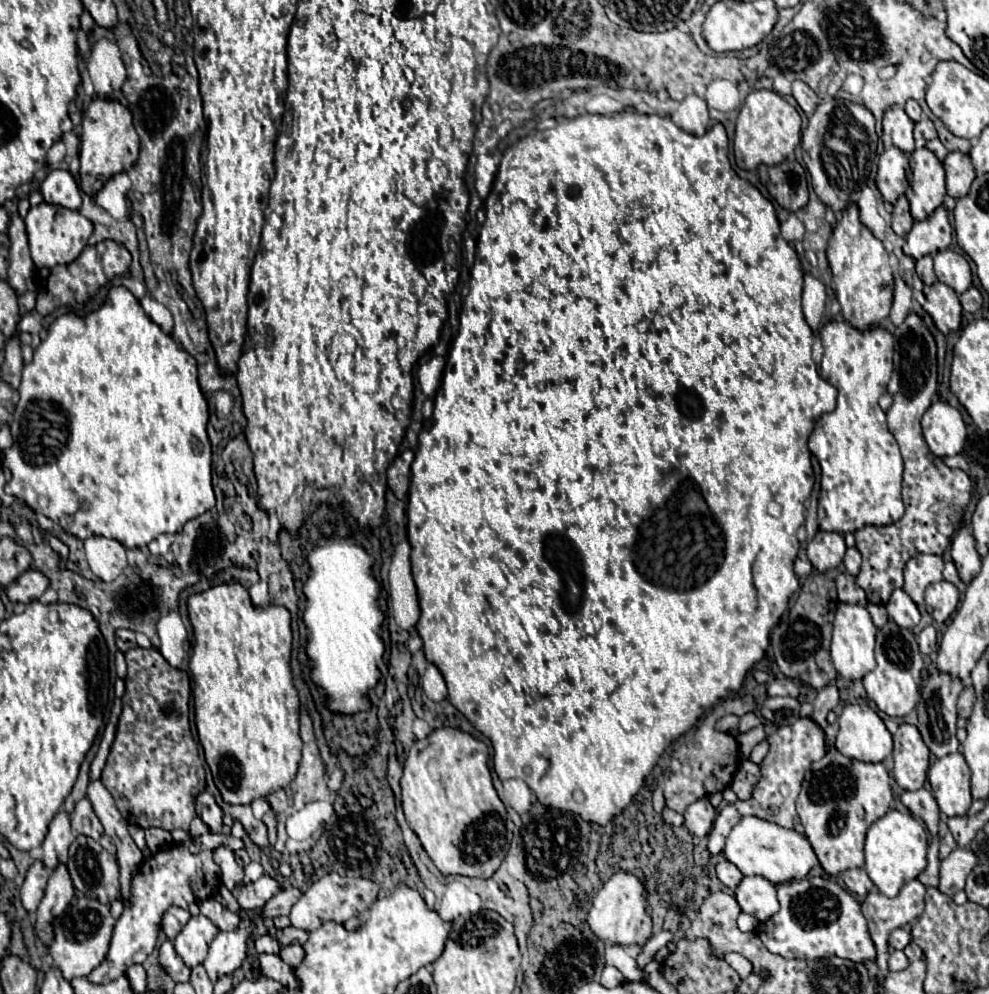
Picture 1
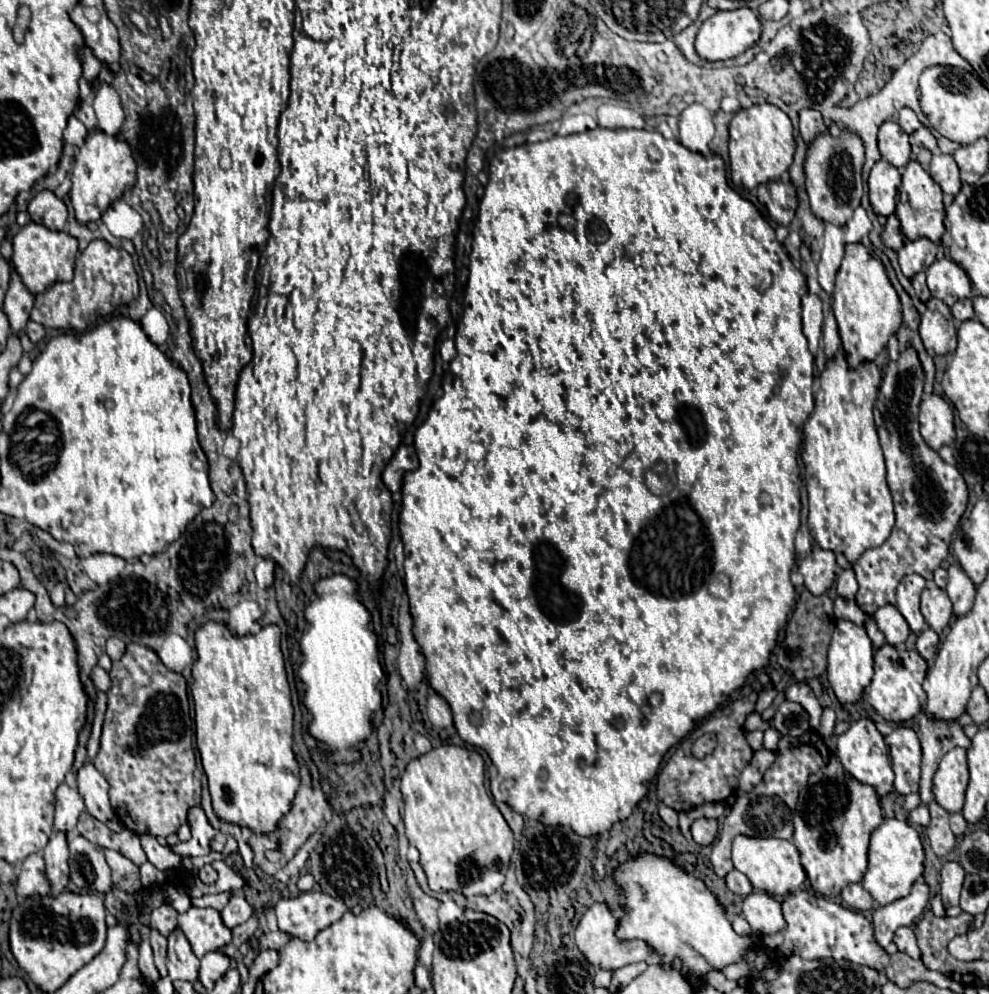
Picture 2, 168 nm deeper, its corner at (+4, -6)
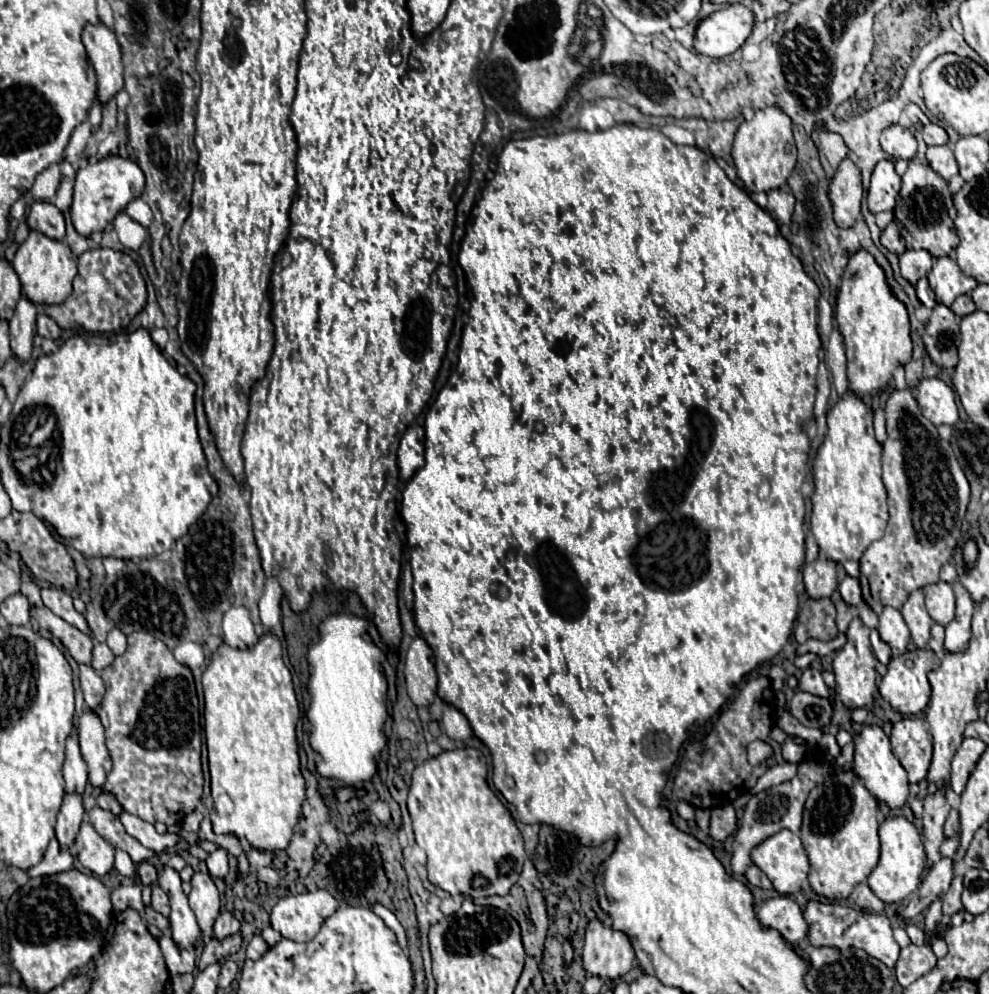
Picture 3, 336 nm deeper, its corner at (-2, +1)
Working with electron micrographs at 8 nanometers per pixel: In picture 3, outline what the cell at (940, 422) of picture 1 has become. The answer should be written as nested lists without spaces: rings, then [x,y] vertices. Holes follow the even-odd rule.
[[[922,378],[916,386],[916,400],[922,414],[934,424],[956,424],[958,408],[954,392],[940,378]]]

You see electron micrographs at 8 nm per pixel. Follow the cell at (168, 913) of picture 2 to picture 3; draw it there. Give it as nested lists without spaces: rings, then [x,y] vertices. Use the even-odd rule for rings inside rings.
[[[152,884],[152,908],[156,912],[160,912],[162,916],[170,916],[170,906],[168,906],[168,896],[164,894],[164,890],[160,890],[158,884]]]

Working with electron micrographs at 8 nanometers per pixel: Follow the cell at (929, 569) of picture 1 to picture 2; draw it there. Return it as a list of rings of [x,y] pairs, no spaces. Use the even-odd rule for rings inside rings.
[[[910,573],[900,581],[896,591],[896,599],[898,599],[896,607],[904,615],[904,619],[908,621],[914,633],[920,633],[924,627],[924,617],[920,613],[920,593],[924,587],[926,587],[926,579],[916,573]]]

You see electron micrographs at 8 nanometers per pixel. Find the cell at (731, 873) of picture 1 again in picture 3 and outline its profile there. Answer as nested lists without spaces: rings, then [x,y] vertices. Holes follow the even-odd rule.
[[[750,866],[748,870],[746,870],[746,878],[748,878],[748,882],[752,884],[752,886],[758,886],[758,888],[772,888],[772,882],[766,878],[766,874],[758,868],[758,866]]]

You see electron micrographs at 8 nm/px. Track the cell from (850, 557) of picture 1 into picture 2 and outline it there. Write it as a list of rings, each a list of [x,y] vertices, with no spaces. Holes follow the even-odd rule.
[[[842,569],[838,573],[838,595],[844,597],[844,599],[854,599],[856,591],[858,591],[858,581],[856,581],[856,575],[852,569]]]

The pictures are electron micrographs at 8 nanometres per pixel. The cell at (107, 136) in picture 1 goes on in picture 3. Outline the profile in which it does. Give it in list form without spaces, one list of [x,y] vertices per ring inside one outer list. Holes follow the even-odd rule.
[[[110,156],[96,164],[88,164],[76,172],[74,182],[74,202],[70,208],[72,224],[80,236],[90,236],[92,232],[102,232],[128,202],[138,198],[144,190],[144,172],[130,158]]]

